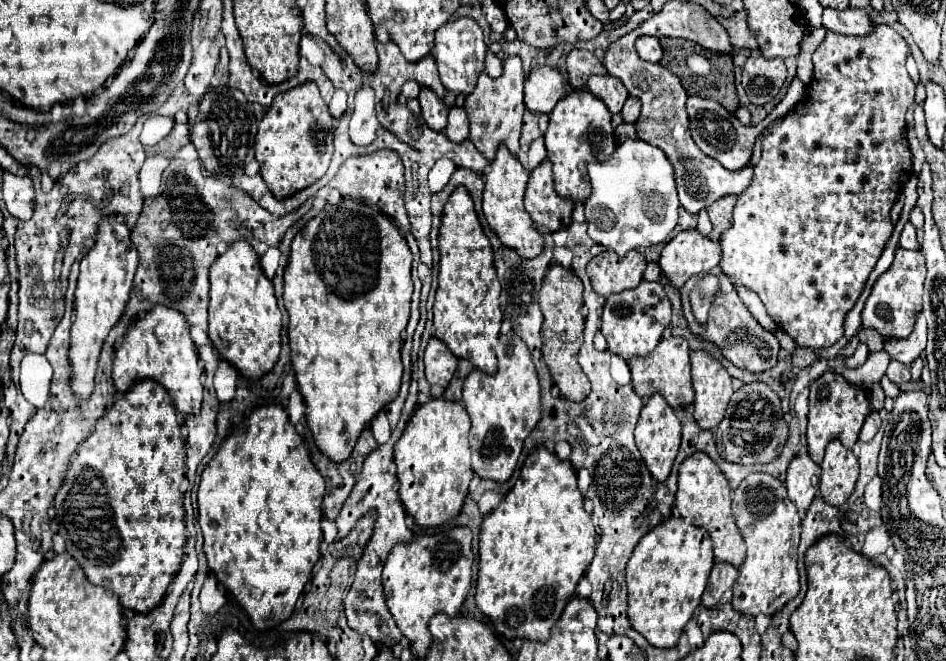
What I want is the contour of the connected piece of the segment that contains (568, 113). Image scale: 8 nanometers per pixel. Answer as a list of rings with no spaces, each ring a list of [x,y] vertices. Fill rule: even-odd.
[[[571,90],[565,94],[549,114],[549,128],[545,132],[547,156],[553,162],[557,194],[573,200],[589,198],[587,164],[609,158],[615,150],[615,134],[611,126],[611,112],[589,90]]]

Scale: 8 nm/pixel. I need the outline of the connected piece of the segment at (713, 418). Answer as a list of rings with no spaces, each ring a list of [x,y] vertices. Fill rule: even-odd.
[[[693,350],[691,378],[695,388],[693,416],[701,428],[713,430],[725,416],[725,408],[731,400],[731,376],[711,354],[705,350]]]

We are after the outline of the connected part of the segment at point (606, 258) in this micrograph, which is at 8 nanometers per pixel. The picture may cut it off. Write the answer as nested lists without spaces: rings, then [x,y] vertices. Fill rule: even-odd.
[[[609,250],[595,256],[589,266],[587,274],[591,278],[591,286],[599,296],[609,296],[611,292],[623,292],[637,288],[643,280],[647,260],[639,252],[629,252],[625,256],[617,256]]]

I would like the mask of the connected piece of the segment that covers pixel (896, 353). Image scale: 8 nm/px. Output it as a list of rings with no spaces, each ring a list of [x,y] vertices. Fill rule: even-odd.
[[[923,312],[917,314],[917,322],[909,338],[903,340],[885,340],[885,350],[893,360],[899,360],[903,364],[911,364],[915,358],[921,356],[927,344],[927,322]]]

